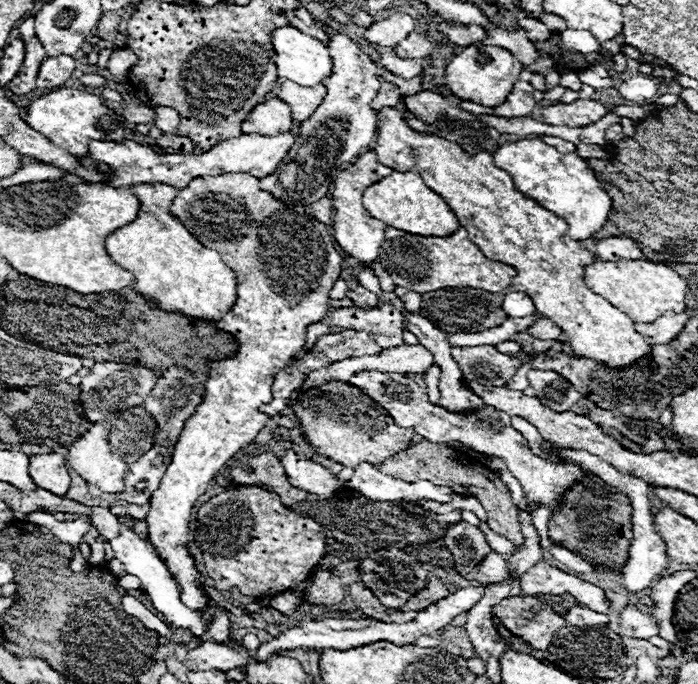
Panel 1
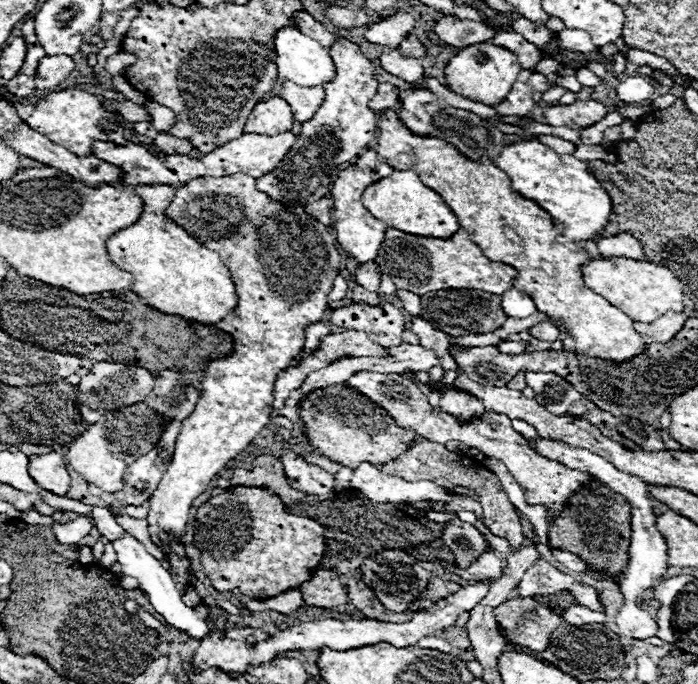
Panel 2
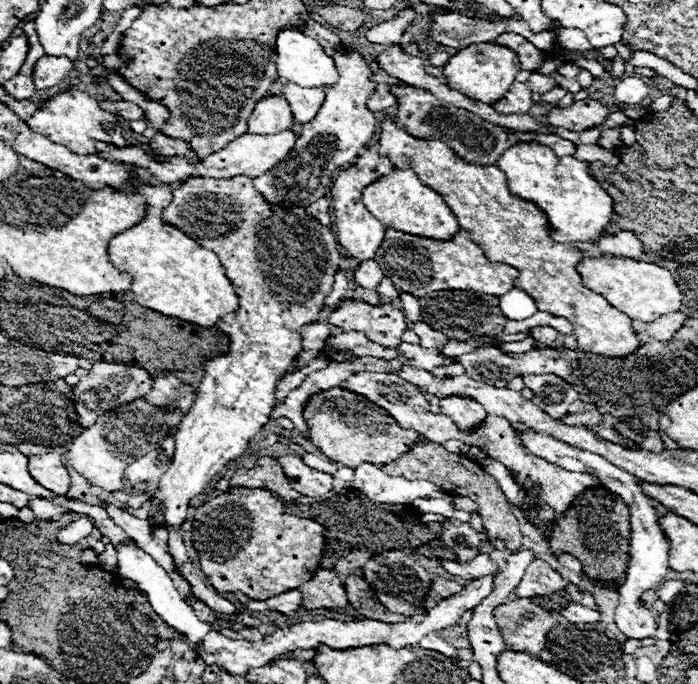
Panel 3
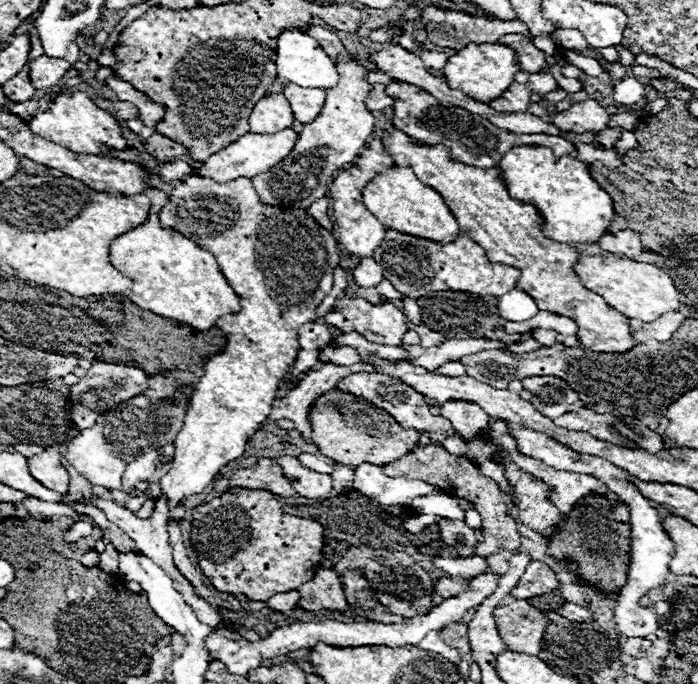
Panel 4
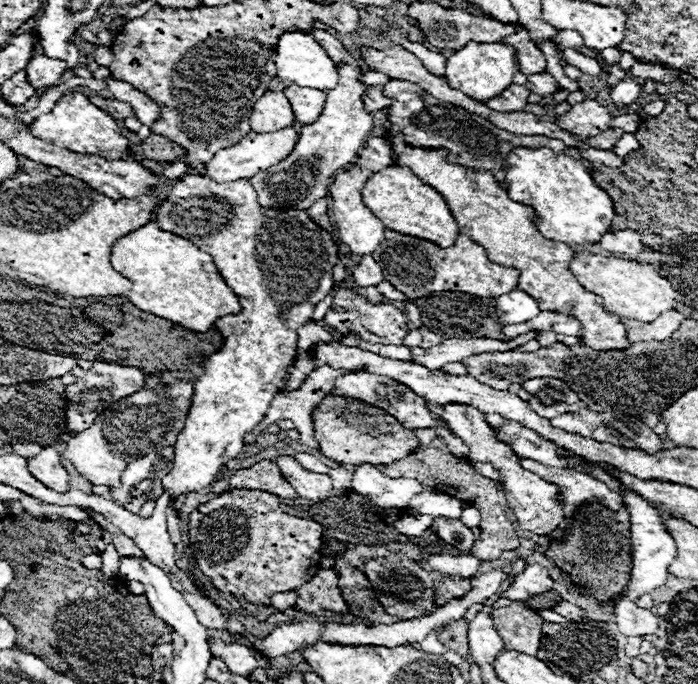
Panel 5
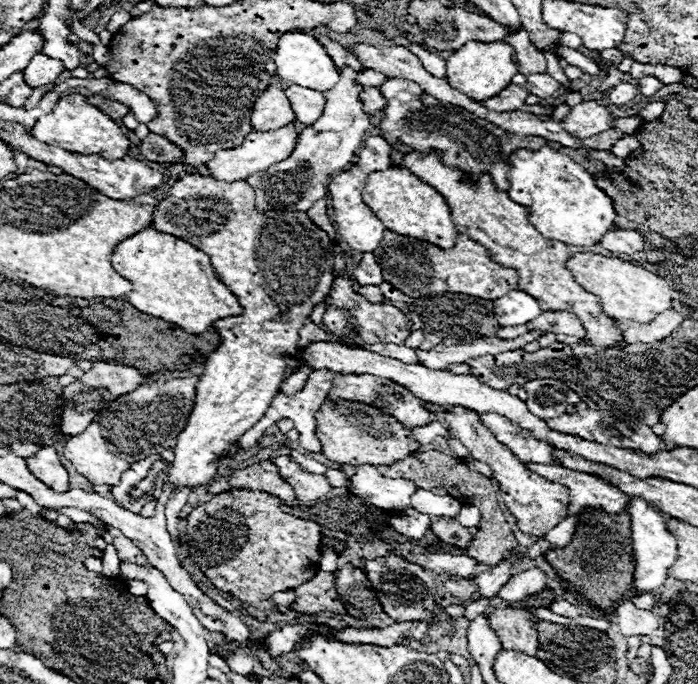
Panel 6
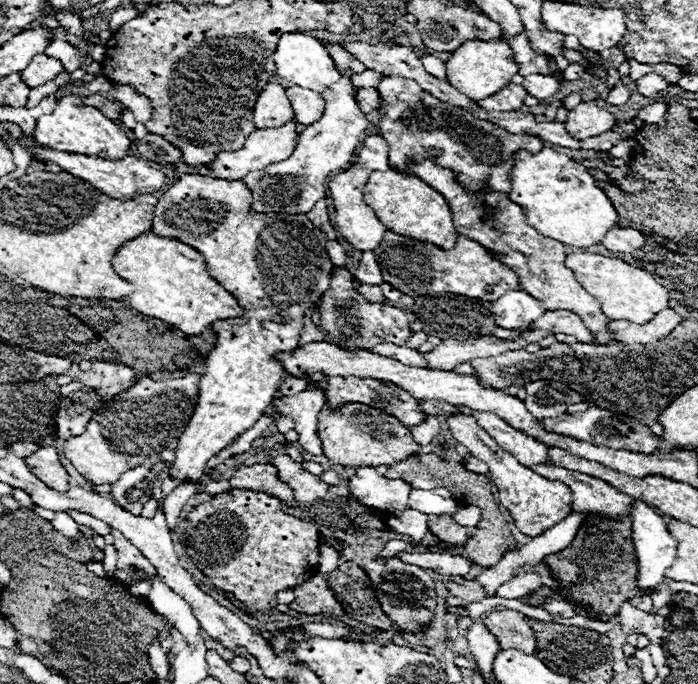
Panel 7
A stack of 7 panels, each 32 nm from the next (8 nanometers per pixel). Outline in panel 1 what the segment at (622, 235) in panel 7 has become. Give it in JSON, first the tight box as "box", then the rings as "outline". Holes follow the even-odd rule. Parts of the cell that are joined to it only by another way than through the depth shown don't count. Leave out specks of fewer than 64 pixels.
{"box":[596,236,644,260],"outline":[[[610,236],[596,242],[598,260],[638,260],[644,258],[636,240],[628,236]]]}

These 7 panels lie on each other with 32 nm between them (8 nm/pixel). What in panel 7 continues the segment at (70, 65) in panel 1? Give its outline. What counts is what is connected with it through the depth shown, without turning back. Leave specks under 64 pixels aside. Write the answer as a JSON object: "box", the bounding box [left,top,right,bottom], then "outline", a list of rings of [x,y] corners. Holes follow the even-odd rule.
{"box":[20,54,64,88],"outline":[[[38,54],[20,72],[20,78],[22,78],[22,82],[26,82],[32,88],[32,86],[40,86],[48,80],[54,80],[62,70],[64,70],[64,66],[58,58],[52,58],[48,54]]]}

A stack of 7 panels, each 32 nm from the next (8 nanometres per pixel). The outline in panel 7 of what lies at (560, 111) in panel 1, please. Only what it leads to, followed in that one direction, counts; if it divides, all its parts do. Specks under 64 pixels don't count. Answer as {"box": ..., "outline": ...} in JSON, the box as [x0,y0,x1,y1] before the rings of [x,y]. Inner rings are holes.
{"box":[564,102,616,140],"outline":[[[582,102],[568,112],[568,120],[564,124],[568,132],[578,136],[578,140],[584,140],[612,130],[616,126],[616,118],[608,110],[596,106],[596,102]]]}

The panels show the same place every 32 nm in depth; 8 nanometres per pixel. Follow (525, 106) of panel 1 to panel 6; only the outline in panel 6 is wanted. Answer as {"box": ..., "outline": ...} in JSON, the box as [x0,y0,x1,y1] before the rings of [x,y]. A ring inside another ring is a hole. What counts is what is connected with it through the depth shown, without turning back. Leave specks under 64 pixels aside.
{"box":[480,84,530,112],"outline":[[[508,84],[502,92],[498,92],[498,96],[492,96],[490,100],[482,100],[480,104],[494,112],[514,112],[514,110],[522,110],[528,94],[530,92],[524,86]]]}

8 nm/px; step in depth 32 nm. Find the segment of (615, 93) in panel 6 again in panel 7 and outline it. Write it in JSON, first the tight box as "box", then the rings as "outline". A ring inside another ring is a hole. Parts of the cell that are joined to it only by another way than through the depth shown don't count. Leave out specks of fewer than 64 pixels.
{"box":[606,86,630,106],"outline":[[[616,86],[616,88],[612,88],[610,94],[606,96],[606,102],[608,102],[610,106],[622,106],[622,104],[628,102],[628,98],[630,98],[630,88],[628,88],[628,86]]]}

